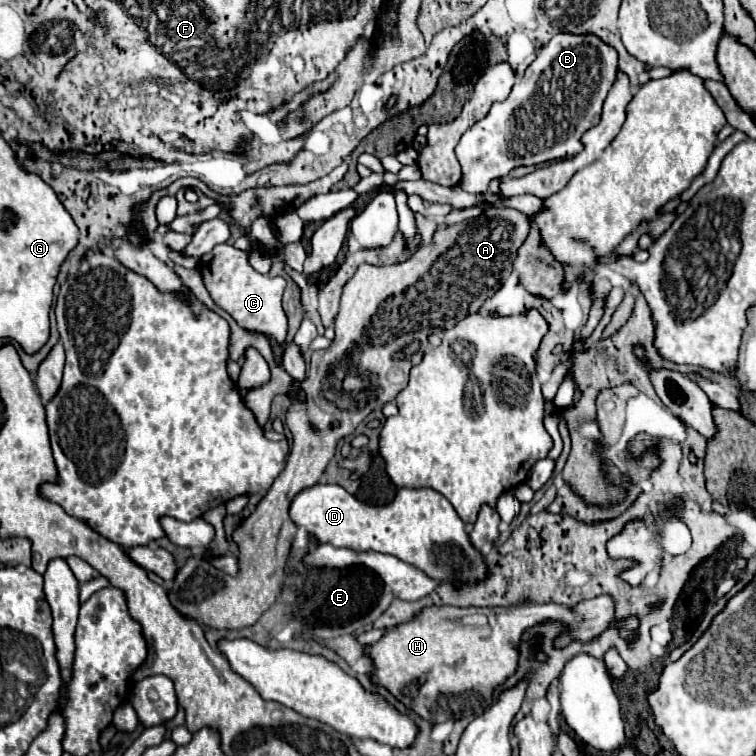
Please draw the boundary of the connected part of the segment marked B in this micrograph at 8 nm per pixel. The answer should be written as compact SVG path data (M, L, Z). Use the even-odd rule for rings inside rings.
M559 33L545 47L537 51L535 61L525 71L523 79L517 79L511 95L503 103L495 103L491 113L467 129L455 149L463 167L459 187L467 193L485 193L493 179L503 179L511 169L525 165L539 165L547 161L559 161L575 157L583 149L581 135L591 129L591 107L601 107L617 75L617 51L605 45L595 35L571 35Z

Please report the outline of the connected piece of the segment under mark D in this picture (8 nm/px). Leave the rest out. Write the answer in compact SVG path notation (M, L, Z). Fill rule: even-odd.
M317 483L295 495L289 517L321 543L349 547L353 551L389 553L439 581L481 581L487 573L483 557L471 545L453 505L433 489L399 489L391 505L373 507L357 501L339 485Z

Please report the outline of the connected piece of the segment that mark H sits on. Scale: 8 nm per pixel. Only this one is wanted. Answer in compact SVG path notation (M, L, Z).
M607 595L579 601L575 607L559 603L501 607L501 623L493 617L491 609L427 607L413 621L397 625L397 631L387 631L377 643L367 647L367 655L375 665L371 679L387 687L407 709L413 709L435 725L453 717L477 717L493 705L495 691L517 671L517 645L521 643L525 629L545 621L563 623L565 629L555 641L555 647L559 649L573 641L589 643L611 623L617 623L617 633L631 645L637 639L639 629L637 617L627 617L623 621L615 619L615 601Z

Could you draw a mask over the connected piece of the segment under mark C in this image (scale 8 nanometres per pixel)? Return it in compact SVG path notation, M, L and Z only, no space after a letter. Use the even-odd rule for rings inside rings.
M221 243L215 245L211 255L201 257L199 261L199 271L203 275L203 281L213 297L213 301L225 309L237 323L239 327L247 331L257 331L269 337L275 337L277 341L283 341L287 335L287 317L285 311L281 309L281 295L285 289L285 279L283 277L269 277L257 273L249 265L249 255L245 251L235 249L233 245Z

